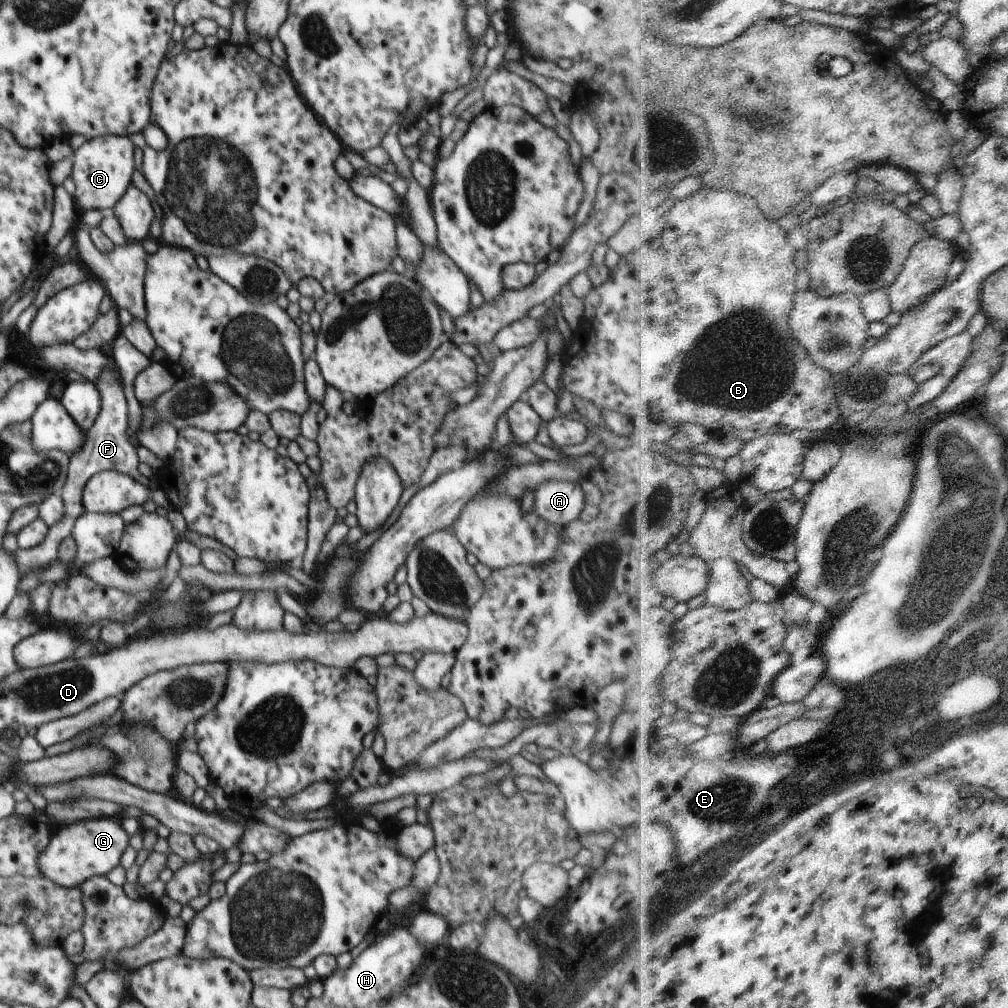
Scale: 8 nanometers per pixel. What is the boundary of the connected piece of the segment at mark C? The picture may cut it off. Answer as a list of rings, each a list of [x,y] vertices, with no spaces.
[[[100,136],[88,139],[78,150],[74,150],[70,176],[76,186],[73,197],[79,213],[92,210],[109,212],[114,208],[131,184],[135,171],[134,149],[128,136]]]

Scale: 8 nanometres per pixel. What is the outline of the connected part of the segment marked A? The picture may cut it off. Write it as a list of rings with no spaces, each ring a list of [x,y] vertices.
[[[548,480],[534,490],[534,497],[538,517],[555,526],[566,527],[585,508],[581,483],[570,480]]]

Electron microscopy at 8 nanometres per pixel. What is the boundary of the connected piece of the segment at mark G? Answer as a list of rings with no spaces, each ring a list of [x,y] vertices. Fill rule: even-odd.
[[[98,818],[93,820],[83,820],[74,824],[64,825],[51,836],[48,847],[38,856],[38,869],[42,875],[52,883],[65,888],[78,887],[82,882],[92,878],[92,876],[106,876],[108,872],[120,865],[121,857],[129,846],[129,837],[123,826],[118,824],[114,818]]]

